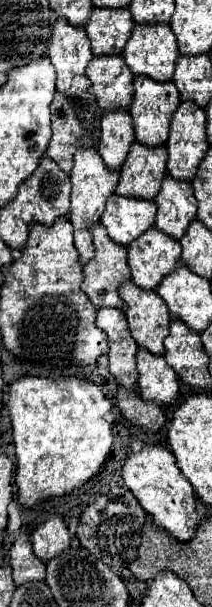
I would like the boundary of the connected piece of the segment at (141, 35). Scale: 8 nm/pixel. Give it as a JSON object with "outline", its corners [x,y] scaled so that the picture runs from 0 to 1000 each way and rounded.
{"outline":[[[778,38],[637,41],[580,94],[637,124],[684,124],[731,133],[807,133],[844,94],[816,51],[797,51],[797,41]]]}

